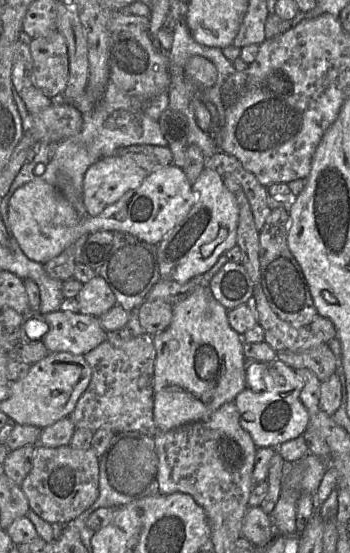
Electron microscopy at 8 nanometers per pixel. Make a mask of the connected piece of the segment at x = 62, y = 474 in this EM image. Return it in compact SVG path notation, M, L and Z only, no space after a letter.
M36 445L31 470L21 485L30 508L54 526L64 526L75 520L99 497L99 460L92 447L75 449L70 445L57 448Z

